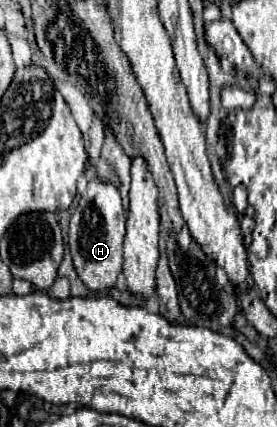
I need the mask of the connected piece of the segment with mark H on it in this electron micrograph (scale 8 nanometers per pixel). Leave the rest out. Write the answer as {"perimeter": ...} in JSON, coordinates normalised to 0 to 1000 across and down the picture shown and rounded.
{"perimeter":[[[354,417],[318,426],[318,445],[289,459],[274,496],[253,511],[245,576],[267,609],[267,628],[325,684],[375,684],[419,670],[419,651],[440,637],[448,571],[455,543],[455,501],[440,487],[440,468],[426,440],[404,431],[375,431]]]}

